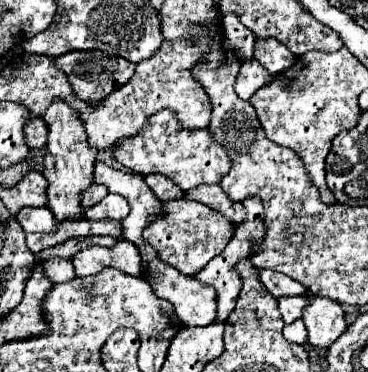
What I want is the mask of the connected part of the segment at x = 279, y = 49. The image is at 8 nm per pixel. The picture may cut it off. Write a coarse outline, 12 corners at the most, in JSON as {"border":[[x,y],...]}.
{"border":[[256,39],[254,59],[272,75],[294,55],[276,39]]}

